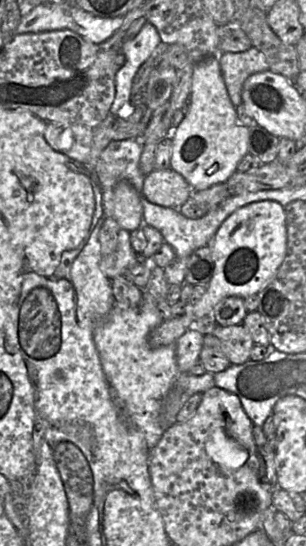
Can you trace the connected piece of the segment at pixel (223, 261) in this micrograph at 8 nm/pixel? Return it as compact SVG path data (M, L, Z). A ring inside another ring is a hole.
M261 200L237 209L221 224L212 244L214 272L206 292L195 305L187 305L183 314L164 320L150 332L151 348L176 344L193 321L212 314L214 306L223 298L258 294L274 279L287 251L285 207L274 200Z

